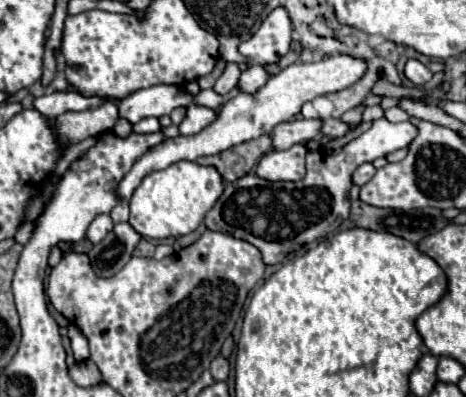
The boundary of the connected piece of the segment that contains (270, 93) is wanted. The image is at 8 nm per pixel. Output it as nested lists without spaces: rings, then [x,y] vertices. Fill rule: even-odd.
[[[333,55],[327,59],[321,59],[317,63],[293,63],[287,69],[279,71],[277,75],[273,75],[265,87],[261,87],[257,93],[239,93],[235,99],[229,99],[217,119],[205,127],[201,133],[197,135],[189,135],[189,137],[175,137],[175,139],[167,139],[161,145],[149,149],[135,165],[133,169],[121,179],[117,193],[119,199],[129,199],[133,195],[133,191],[137,189],[137,185],[143,181],[145,175],[165,169],[177,161],[197,161],[199,157],[205,155],[219,155],[221,151],[227,151],[229,147],[235,147],[237,143],[245,143],[249,139],[261,137],[261,135],[269,135],[273,131],[275,125],[291,121],[299,111],[301,105],[307,101],[313,101],[319,95],[325,93],[333,93],[333,91],[341,91],[349,85],[353,85],[355,81],[359,81],[365,73],[365,63],[361,59],[349,57],[349,55]]]

